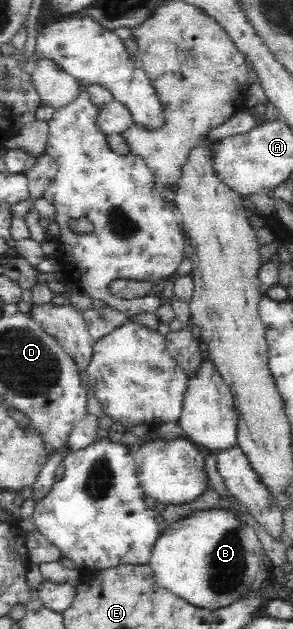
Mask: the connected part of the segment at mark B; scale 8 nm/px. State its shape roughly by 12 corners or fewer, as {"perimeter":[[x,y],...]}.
{"perimeter":[[232,508],[170,520],[148,566],[198,608],[242,596],[262,543]]}

